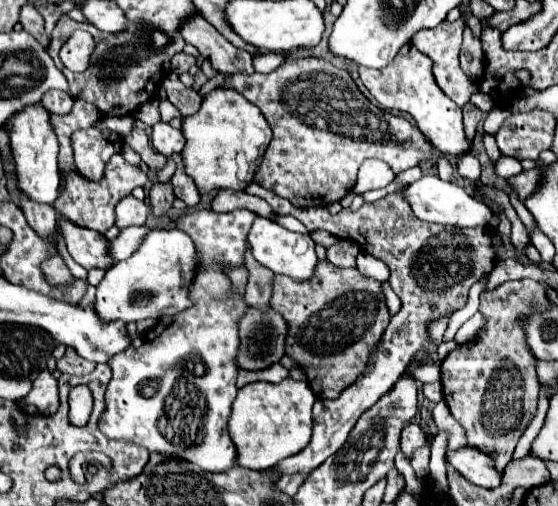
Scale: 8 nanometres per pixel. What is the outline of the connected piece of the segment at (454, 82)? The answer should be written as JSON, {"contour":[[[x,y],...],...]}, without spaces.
{"contour":[[[461,18],[453,22],[444,20],[444,22],[440,22],[440,26],[436,26],[436,28],[424,28],[424,30],[420,30],[420,32],[412,38],[412,44],[414,44],[420,52],[424,52],[426,56],[432,58],[432,62],[434,62],[432,72],[434,72],[434,78],[436,78],[438,86],[442,88],[442,92],[444,92],[446,96],[450,96],[458,106],[464,106],[464,104],[468,102],[468,98],[470,98],[476,90],[482,90],[482,92],[486,90],[486,88],[482,88],[480,82],[470,80],[470,78],[462,72],[462,68],[460,68],[458,55],[460,54],[465,27],[466,24]]]}

